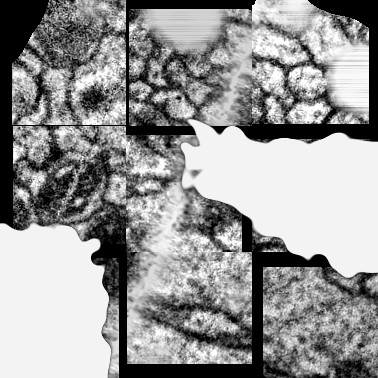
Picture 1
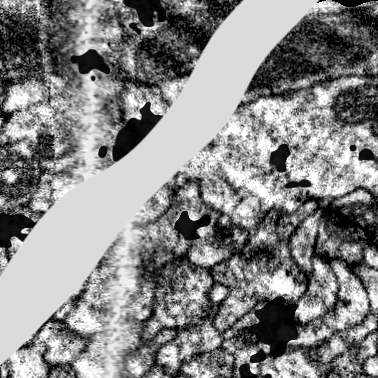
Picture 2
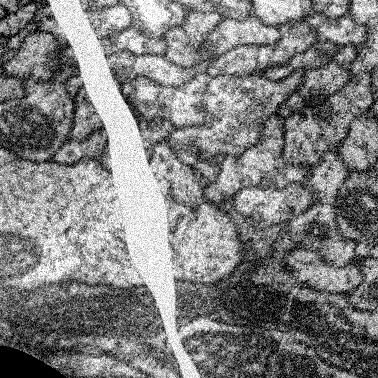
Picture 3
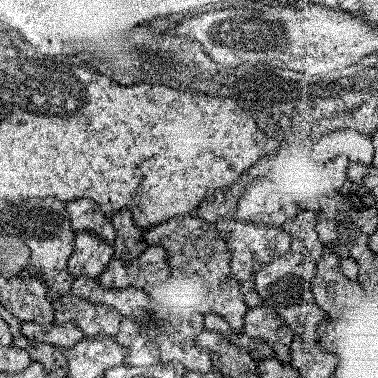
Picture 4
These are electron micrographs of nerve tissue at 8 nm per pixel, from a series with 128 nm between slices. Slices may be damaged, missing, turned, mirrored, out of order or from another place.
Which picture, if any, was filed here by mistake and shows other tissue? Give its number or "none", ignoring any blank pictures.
none

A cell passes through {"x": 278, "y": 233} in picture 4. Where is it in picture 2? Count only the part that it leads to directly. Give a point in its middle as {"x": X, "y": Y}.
{"x": 172, "y": 236}

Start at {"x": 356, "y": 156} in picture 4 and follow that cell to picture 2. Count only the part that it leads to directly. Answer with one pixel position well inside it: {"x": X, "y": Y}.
{"x": 17, "y": 95}

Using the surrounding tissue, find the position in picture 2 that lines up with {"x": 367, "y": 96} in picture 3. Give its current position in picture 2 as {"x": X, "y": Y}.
{"x": 80, "y": 326}

